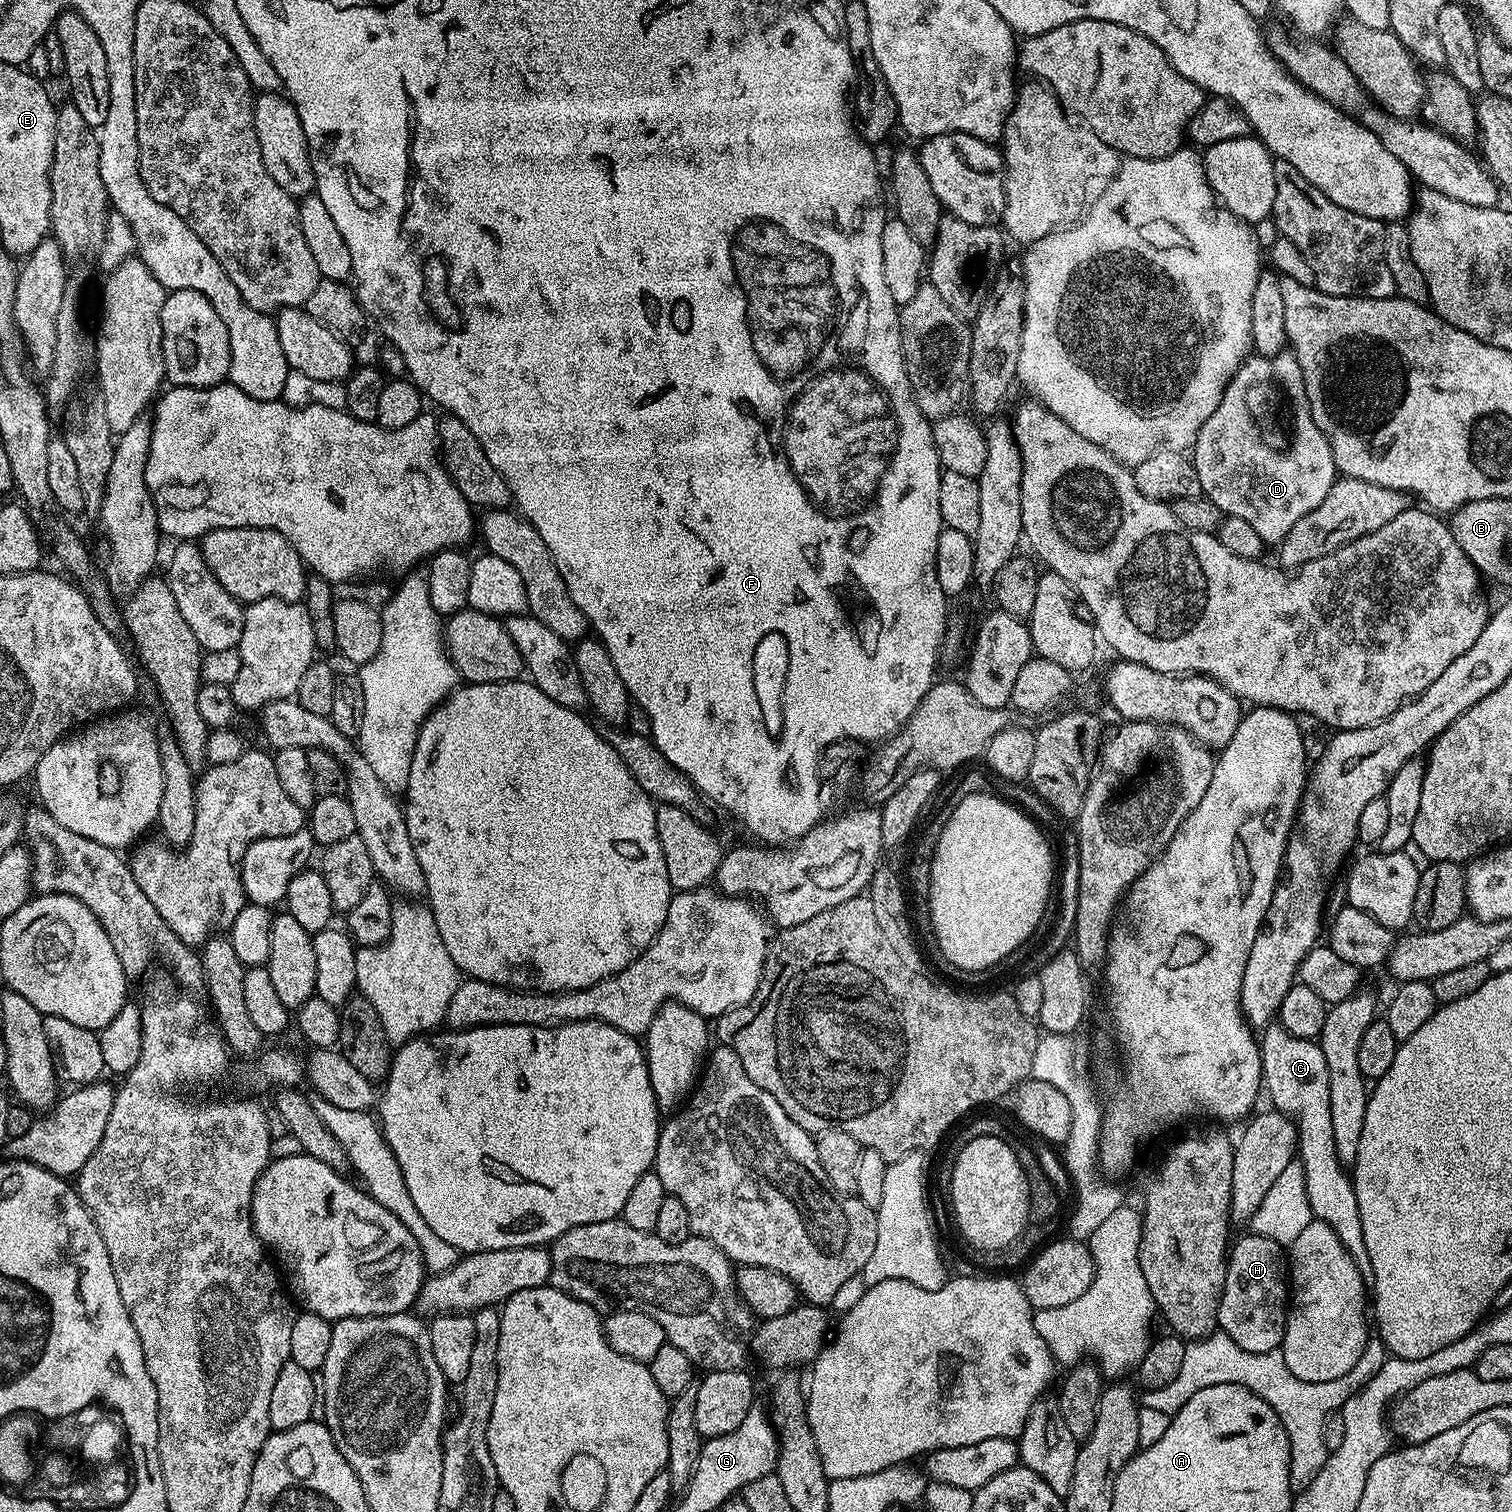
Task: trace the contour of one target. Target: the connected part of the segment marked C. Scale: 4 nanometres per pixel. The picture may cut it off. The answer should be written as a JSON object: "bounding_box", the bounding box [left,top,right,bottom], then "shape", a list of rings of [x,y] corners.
{"bounding_box":[1258,1022,1371,1281],"shape":[[[1273,1022],[1263,1029],[1258,1043],[1263,1091],[1266,1096],[1268,1092],[1272,1099],[1271,1107],[1292,1119],[1296,1126],[1298,1162],[1306,1178],[1306,1202],[1310,1202],[1312,1215],[1315,1219],[1326,1222],[1326,1226],[1330,1226],[1330,1230],[1334,1230],[1334,1234],[1342,1238],[1342,1246],[1346,1246],[1350,1258],[1354,1258],[1364,1281],[1371,1281],[1370,1254],[1366,1254],[1366,1238],[1362,1238],[1362,1214],[1358,1214],[1358,1198],[1352,1185],[1352,1177],[1338,1158],[1338,1150],[1334,1146],[1334,1125],[1330,1123],[1330,1070],[1326,1070],[1326,1054],[1322,1054],[1316,1040],[1294,1038],[1279,1022]]]}

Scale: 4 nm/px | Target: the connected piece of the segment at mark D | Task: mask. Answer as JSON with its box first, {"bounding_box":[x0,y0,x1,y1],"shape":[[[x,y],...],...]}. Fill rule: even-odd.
{"bounding_box":[1190,350,1338,546],"shape":[[[1291,350],[1279,352],[1277,356],[1249,355],[1218,402],[1218,410],[1206,418],[1202,430],[1198,430],[1196,443],[1190,449],[1192,465],[1198,470],[1201,493],[1224,516],[1242,518],[1262,538],[1265,545],[1276,546],[1290,534],[1290,526],[1298,518],[1306,518],[1338,478],[1330,442],[1318,430],[1310,414],[1302,368]]]}

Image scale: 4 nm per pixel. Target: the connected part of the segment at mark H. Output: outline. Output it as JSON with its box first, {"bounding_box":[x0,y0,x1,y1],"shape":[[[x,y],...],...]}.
{"bounding_box":[1218,1234,1290,1352],"shape":[[[1247,1234],[1231,1245],[1228,1253],[1226,1282],[1218,1306],[1218,1325],[1242,1350],[1274,1352],[1283,1345],[1284,1323],[1288,1321],[1290,1307],[1290,1264],[1285,1249],[1265,1236]]]}

